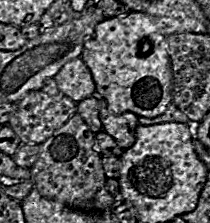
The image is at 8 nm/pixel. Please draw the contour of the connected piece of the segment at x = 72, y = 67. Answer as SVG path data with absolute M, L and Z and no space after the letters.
M81 57L63 65L54 79L61 93L75 103L96 94L92 73Z

